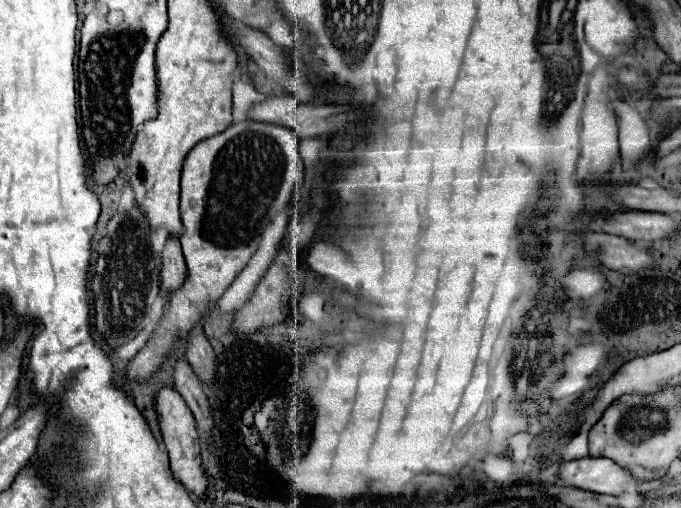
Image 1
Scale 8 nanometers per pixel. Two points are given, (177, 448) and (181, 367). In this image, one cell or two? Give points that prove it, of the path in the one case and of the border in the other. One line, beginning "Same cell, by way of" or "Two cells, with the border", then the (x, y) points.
Two cells, with the border (173, 387), (180, 393), (186, 405), (190, 408), (199, 431)

